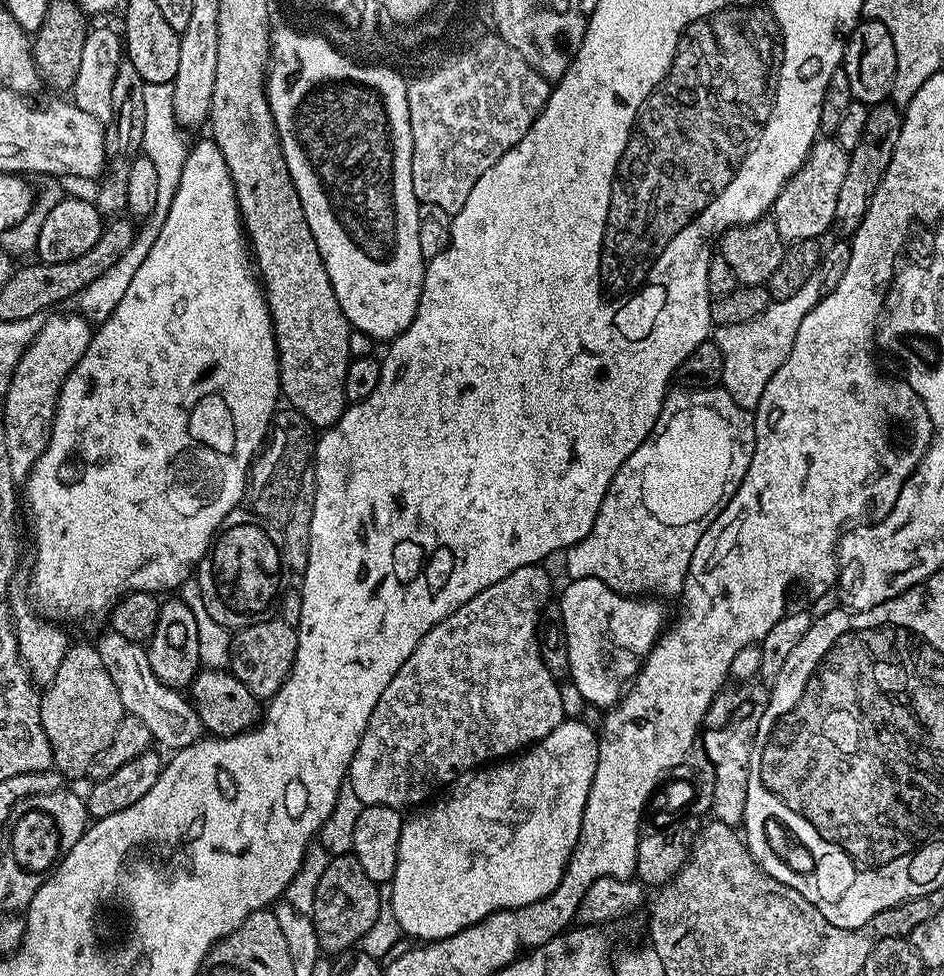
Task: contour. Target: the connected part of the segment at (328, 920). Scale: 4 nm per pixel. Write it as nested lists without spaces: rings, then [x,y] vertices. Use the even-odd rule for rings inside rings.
[[[333,856],[326,872],[319,879],[314,892],[314,904],[310,913],[312,925],[318,934],[321,953],[339,954],[355,949],[363,936],[374,925],[380,908],[379,887],[358,866],[356,857]]]

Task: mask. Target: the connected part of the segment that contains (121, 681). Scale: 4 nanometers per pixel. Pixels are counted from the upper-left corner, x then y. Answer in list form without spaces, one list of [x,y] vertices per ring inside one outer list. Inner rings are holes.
[[[105,632],[105,636],[98,640],[102,666],[106,666],[106,674],[110,674],[110,678],[114,678],[114,686],[118,686],[125,713],[140,718],[149,727],[153,741],[161,749],[166,748],[165,751],[185,749],[201,739],[204,734],[201,719],[193,710],[191,701],[181,691],[158,682],[154,670],[150,670],[147,647],[130,642],[130,638],[122,638],[122,634],[117,632]]]

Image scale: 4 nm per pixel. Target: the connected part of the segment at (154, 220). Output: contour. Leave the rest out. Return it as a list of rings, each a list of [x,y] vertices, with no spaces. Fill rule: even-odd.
[[[171,83],[145,84],[143,106],[140,112],[141,151],[153,162],[155,171],[157,171],[157,199],[154,202],[152,212],[139,225],[136,240],[131,244],[125,259],[115,264],[117,268],[139,269],[145,262],[151,247],[154,246],[154,242],[158,240],[158,236],[162,232],[162,225],[166,222],[167,215],[170,214],[170,206],[173,205],[174,194],[177,193],[179,179],[182,176],[187,156],[188,141],[186,142],[185,131],[178,124],[174,114],[174,94]],[[132,252],[144,252],[144,256],[132,256]]]

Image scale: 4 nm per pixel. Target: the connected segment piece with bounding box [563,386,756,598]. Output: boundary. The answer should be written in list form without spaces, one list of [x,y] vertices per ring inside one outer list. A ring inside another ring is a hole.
[[[721,386],[679,391],[669,391],[665,396],[660,416],[656,419],[656,425],[652,427],[651,434],[644,439],[642,446],[638,446],[638,450],[634,450],[634,454],[630,454],[630,458],[626,458],[626,462],[622,462],[618,474],[614,474],[614,478],[610,482],[610,490],[606,490],[606,498],[602,498],[598,518],[594,518],[594,526],[590,530],[590,534],[586,534],[586,538],[582,538],[582,542],[567,549],[563,559],[565,558],[564,564],[568,567],[569,577],[572,580],[598,578],[598,582],[606,582],[606,586],[610,586],[610,590],[621,592],[624,596],[643,597],[645,594],[655,594],[657,597],[665,598],[664,596],[679,597],[683,593],[684,579],[690,566],[690,558],[694,558],[694,546],[698,546],[698,538],[702,538],[702,534],[706,534],[710,522],[714,522],[714,518],[718,518],[718,514],[728,505],[750,466],[750,458],[756,449],[756,421],[753,413],[738,406],[730,398],[726,389]]]

